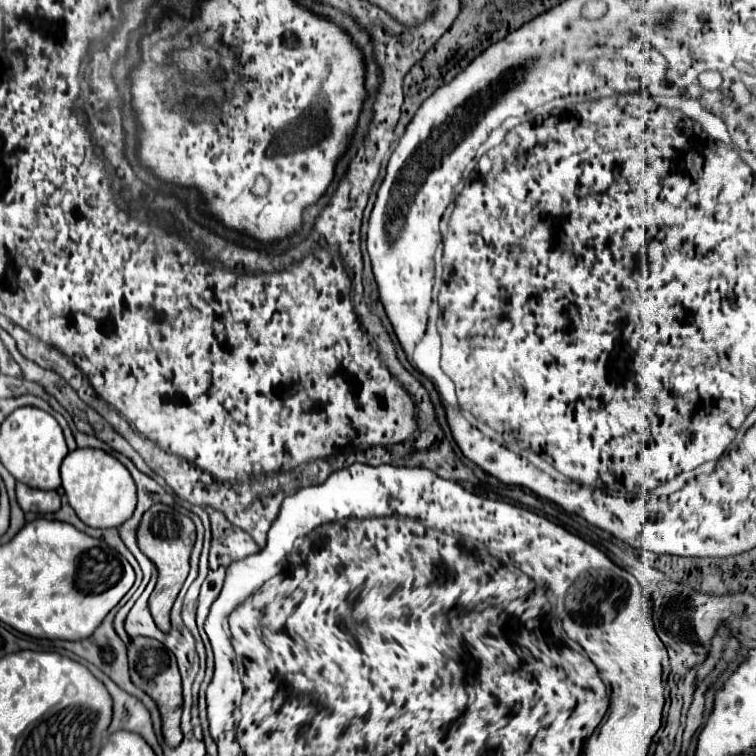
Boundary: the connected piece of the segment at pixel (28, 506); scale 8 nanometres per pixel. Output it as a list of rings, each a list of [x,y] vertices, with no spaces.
[[[16,483],[16,497],[22,511],[34,513],[54,513],[60,509],[60,495],[56,491],[32,489],[24,483]]]

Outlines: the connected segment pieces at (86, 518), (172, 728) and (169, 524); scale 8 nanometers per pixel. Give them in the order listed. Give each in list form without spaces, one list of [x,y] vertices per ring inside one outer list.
[[[76,449],[62,461],[62,487],[70,507],[88,527],[118,527],[132,517],[136,485],[128,469],[102,449]]]
[[[136,637],[128,645],[128,661],[130,661],[130,679],[136,687],[140,687],[144,693],[148,693],[160,711],[162,717],[162,733],[164,741],[170,747],[180,745],[182,731],[180,731],[180,709],[182,709],[182,685],[180,685],[180,673],[176,665],[176,657],[164,649],[164,645],[156,639],[148,637]]]
[[[162,503],[152,505],[144,513],[144,517],[138,525],[138,547],[158,567],[158,583],[150,595],[150,611],[152,611],[156,625],[162,631],[170,629],[170,609],[176,601],[178,591],[182,589],[182,585],[188,577],[188,559],[190,559],[194,541],[196,541],[194,523],[188,517],[184,517],[178,509],[162,505]]]

